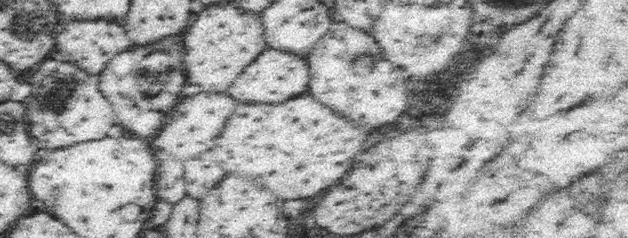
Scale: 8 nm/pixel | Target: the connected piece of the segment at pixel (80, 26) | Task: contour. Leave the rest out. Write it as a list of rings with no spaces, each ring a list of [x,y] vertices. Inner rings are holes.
[[[95,18],[95,20],[73,20],[63,26],[63,30],[57,34],[57,46],[65,54],[65,60],[75,62],[77,66],[85,68],[87,72],[101,72],[107,62],[117,54],[119,50],[129,48],[133,42],[127,36],[127,32],[121,26],[111,24],[109,20]]]

